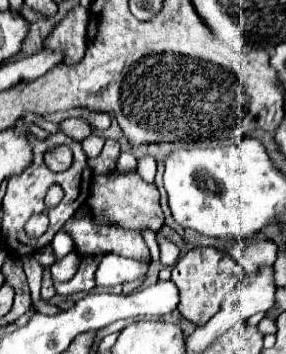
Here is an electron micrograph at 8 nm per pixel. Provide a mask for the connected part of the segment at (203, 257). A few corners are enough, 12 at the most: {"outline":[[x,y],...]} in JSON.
{"outline":[[194,247],[172,269],[180,313],[202,325],[244,275],[224,251]]}

